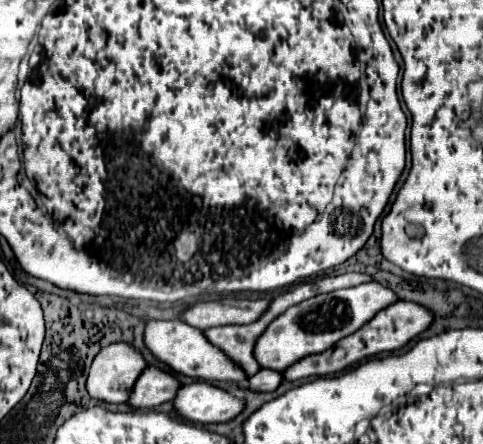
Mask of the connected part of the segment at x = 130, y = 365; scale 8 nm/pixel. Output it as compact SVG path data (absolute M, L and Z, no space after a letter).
M112 344L102 348L94 358L90 376L86 380L86 392L90 398L104 404L126 402L136 376L140 376L146 360L130 344Z

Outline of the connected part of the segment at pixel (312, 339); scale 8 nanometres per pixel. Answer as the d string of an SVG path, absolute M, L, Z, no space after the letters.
M366 282L346 290L318 294L296 306L290 306L258 336L254 344L256 362L260 364L260 368L282 372L296 360L308 354L324 352L340 338L356 332L358 328L362 328L364 322L368 322L380 308L386 308L390 302L396 302L396 294L392 290L380 286L378 282Z

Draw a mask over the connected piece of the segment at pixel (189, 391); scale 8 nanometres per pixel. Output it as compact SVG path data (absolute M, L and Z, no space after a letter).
M192 382L182 386L172 404L178 418L194 424L228 422L244 408L244 400L230 396L208 382Z

